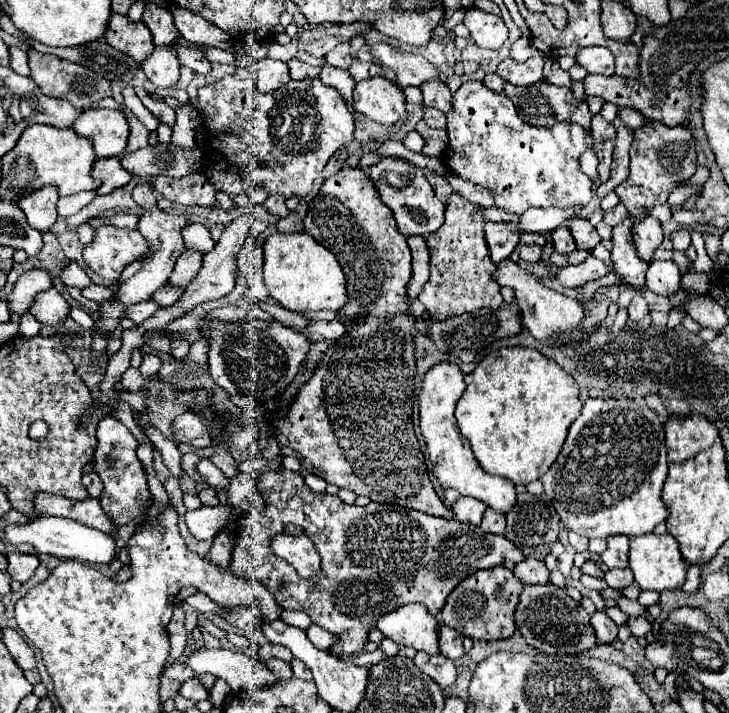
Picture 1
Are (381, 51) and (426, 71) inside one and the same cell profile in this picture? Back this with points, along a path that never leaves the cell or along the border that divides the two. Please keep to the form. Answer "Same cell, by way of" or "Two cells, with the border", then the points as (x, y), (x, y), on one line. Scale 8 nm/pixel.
Same cell, by way of (403, 61)

